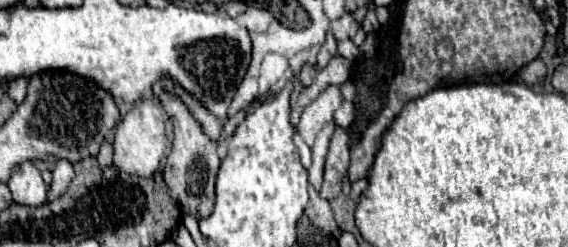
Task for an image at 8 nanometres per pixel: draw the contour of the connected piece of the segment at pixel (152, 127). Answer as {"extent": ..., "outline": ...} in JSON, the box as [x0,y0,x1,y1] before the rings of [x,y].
{"extent":[113,100,167,178],"outline":[[[151,100],[139,102],[133,110],[125,114],[125,118],[115,128],[115,142],[113,142],[113,164],[127,174],[149,178],[159,168],[161,158],[165,154],[167,136],[165,136],[165,116],[159,106]]]}

